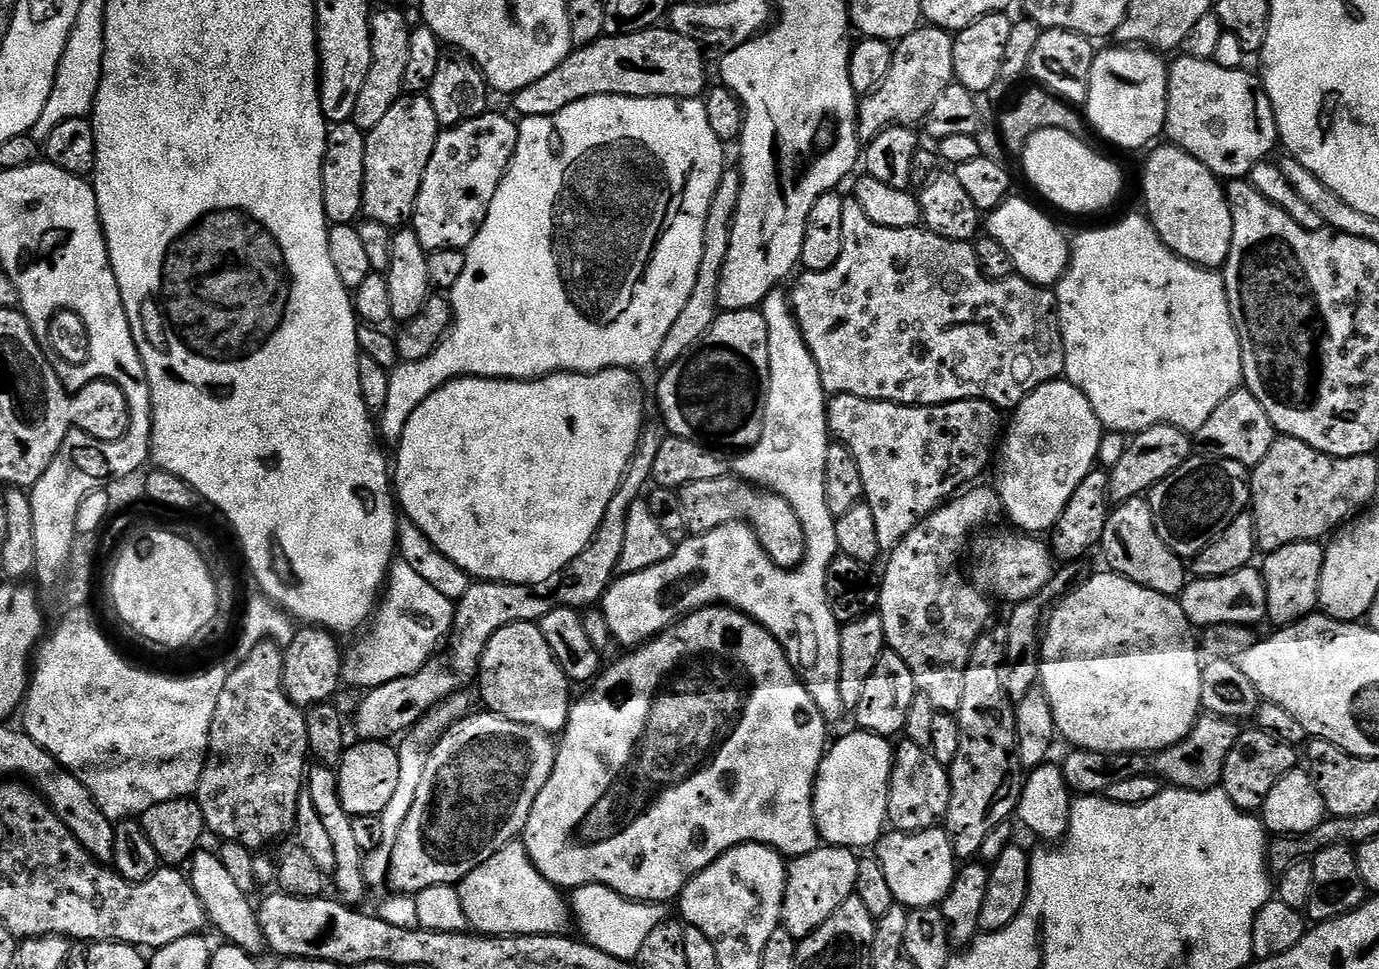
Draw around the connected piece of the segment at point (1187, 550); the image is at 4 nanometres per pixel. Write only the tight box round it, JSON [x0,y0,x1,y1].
[1146,454,1252,558]

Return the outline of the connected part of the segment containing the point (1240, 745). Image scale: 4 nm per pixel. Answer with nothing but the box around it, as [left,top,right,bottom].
[1220,730,1298,813]

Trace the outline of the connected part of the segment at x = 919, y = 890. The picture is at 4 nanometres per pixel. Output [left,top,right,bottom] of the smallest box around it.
[874,826,958,910]

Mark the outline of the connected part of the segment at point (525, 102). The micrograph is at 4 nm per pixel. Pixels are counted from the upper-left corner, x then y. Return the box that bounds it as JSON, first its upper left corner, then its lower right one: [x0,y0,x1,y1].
[511,26,710,118]

